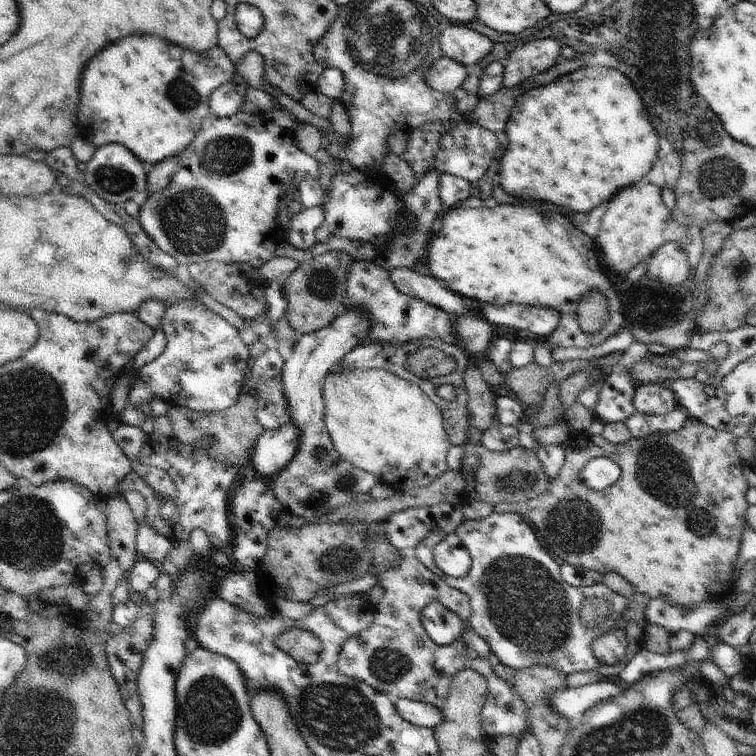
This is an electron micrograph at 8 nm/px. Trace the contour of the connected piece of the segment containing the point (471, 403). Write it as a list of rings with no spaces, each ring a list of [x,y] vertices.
[[[473,362],[463,374],[463,381],[469,396],[467,400],[469,426],[483,432],[496,420],[496,396]]]

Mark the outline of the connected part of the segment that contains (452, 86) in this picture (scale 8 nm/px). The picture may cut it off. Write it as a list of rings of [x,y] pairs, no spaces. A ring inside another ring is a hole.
[[[442,56],[426,71],[425,82],[438,92],[453,93],[467,79],[467,69],[461,62]]]

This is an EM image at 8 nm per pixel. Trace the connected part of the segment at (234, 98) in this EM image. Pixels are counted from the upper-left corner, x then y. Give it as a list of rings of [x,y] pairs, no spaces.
[[[234,75],[232,80],[219,86],[210,95],[209,112],[217,117],[231,117],[240,111],[240,107],[245,101],[245,94],[248,85],[239,75]]]

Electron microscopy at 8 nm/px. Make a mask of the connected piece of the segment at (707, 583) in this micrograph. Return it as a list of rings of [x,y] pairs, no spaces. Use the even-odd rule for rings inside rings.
[[[690,417],[686,421],[686,424],[678,432],[654,433],[654,434],[650,433],[644,437],[642,436],[638,438],[631,437],[625,443],[619,445],[606,442],[606,440],[604,440],[601,436],[598,435],[590,435],[590,434],[587,435],[588,436],[578,436],[578,440],[576,440],[576,438],[570,438],[570,440],[566,439],[561,444],[565,448],[565,463],[563,464],[563,468],[560,469],[560,474],[558,475],[558,478],[549,484],[549,487],[546,489],[546,492],[539,494],[535,499],[523,503],[507,503],[506,501],[501,503],[496,503],[493,506],[493,512],[499,515],[504,513],[516,513],[519,514],[529,525],[534,524],[535,526],[534,530],[536,531],[536,534],[539,537],[539,542],[541,543],[541,545],[546,549],[546,552],[549,555],[554,556],[554,558],[556,558],[560,562],[568,563],[575,567],[584,567],[587,569],[592,569],[603,575],[612,572],[619,575],[622,574],[622,576],[635,588],[635,593],[629,598],[629,605],[626,612],[626,614],[628,615],[627,620],[635,622],[642,630],[644,630],[644,634],[645,630],[648,627],[647,618],[645,617],[645,606],[652,599],[663,598],[666,602],[669,602],[670,604],[680,605],[681,607],[685,607],[686,609],[693,609],[696,606],[696,604],[700,604],[700,602],[706,602],[706,601],[720,602],[723,599],[725,599],[725,597],[728,597],[729,595],[733,595],[733,593],[736,593],[737,592],[735,590],[736,582],[732,578],[732,576],[735,574],[735,565],[737,564],[739,559],[739,550],[741,549],[742,537],[743,534],[745,533],[745,528],[747,525],[747,522],[745,521],[745,512],[747,511],[747,508],[750,505],[749,502],[746,500],[746,491],[748,490],[748,487],[750,487],[745,477],[746,466],[744,465],[744,461],[741,459],[741,456],[738,454],[738,449],[736,448],[736,440],[738,439],[738,436],[735,433],[716,430],[715,428],[708,426],[706,423],[703,423],[701,420],[694,419],[692,417]],[[572,440],[576,440],[576,442],[578,442],[578,446],[576,446],[576,448],[572,448]],[[597,456],[608,456],[608,458],[612,458],[612,460],[615,460],[616,464],[619,464],[621,468],[620,478],[618,478],[618,480],[614,484],[612,484],[612,486],[600,490],[589,489],[581,480],[579,480],[578,477],[581,468],[583,468],[586,465],[587,461],[592,460],[592,458],[596,458]]]

